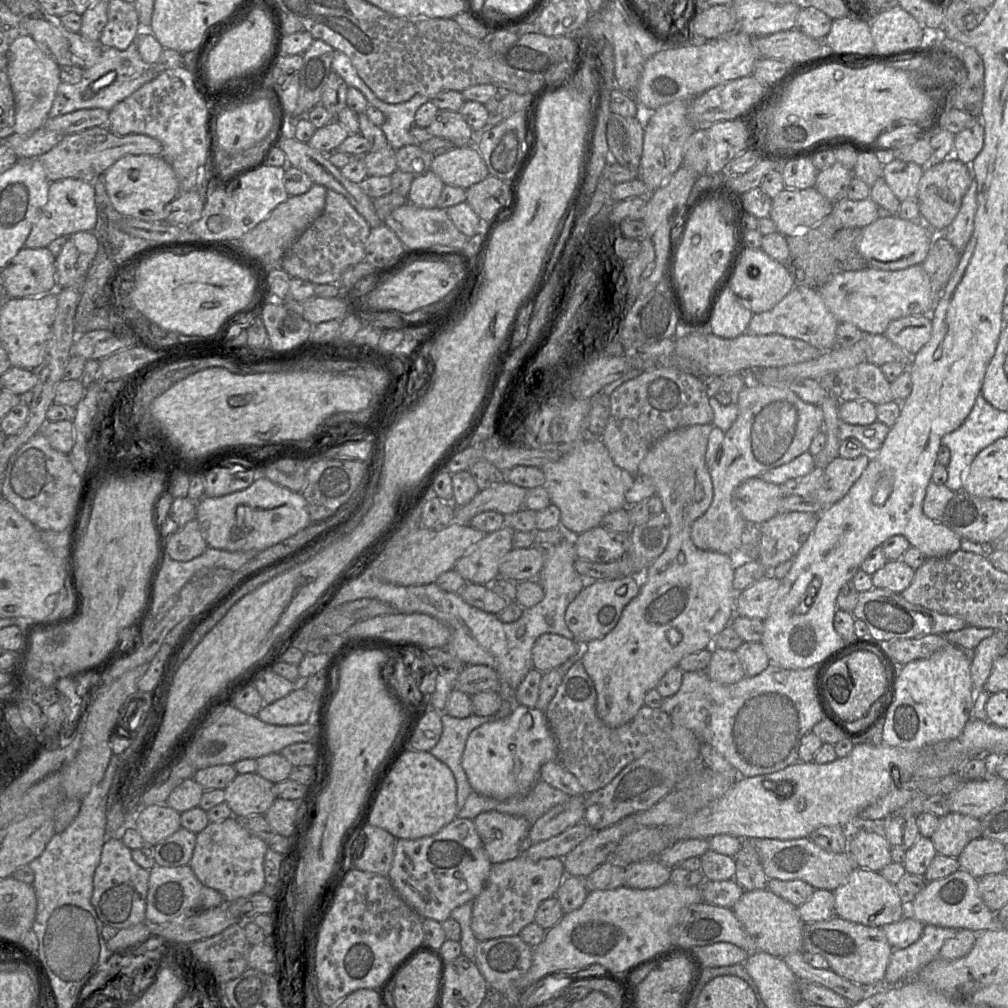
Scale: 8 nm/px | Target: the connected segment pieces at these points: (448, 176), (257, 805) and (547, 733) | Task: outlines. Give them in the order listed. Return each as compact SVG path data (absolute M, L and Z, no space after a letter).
M475 146L454 147L446 153L434 156L430 170L445 185L464 189L489 176L488 168Z
M256 772L238 774L224 790L225 802L235 817L264 815L277 798L275 796L275 785Z
M518 705L508 716L484 723L469 734L462 767L473 791L506 800L526 795L541 780L541 766L552 760L557 760L557 745L545 713Z

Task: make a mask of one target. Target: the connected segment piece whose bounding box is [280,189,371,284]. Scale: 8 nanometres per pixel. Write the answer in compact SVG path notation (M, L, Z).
M327 189L323 212L294 241L280 261L280 267L291 278L313 284L338 283L348 267L364 260L370 231L367 221L342 194Z

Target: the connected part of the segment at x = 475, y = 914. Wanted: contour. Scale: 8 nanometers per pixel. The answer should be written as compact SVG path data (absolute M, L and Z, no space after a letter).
M521 853L512 860L492 864L482 891L472 901L471 928L476 939L478 941L487 941L503 936L519 935L525 926L534 922L540 903L549 897L555 896L565 877L563 859L558 857L531 860Z

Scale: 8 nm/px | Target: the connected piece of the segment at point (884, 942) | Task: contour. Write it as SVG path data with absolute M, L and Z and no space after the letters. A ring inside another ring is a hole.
M834 916L826 921L804 923L803 951L823 956L830 969L839 976L867 989L876 989L884 981L893 948L882 928L868 927Z

